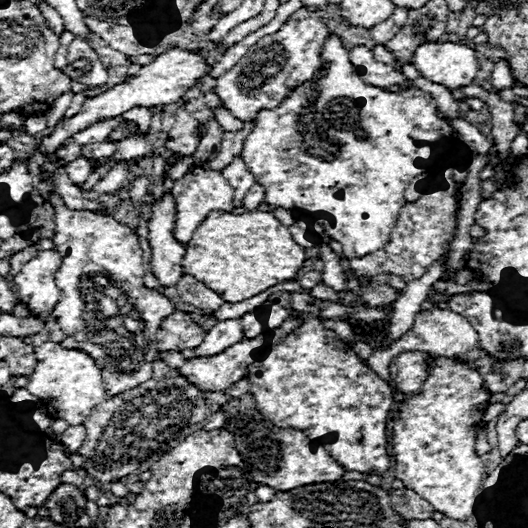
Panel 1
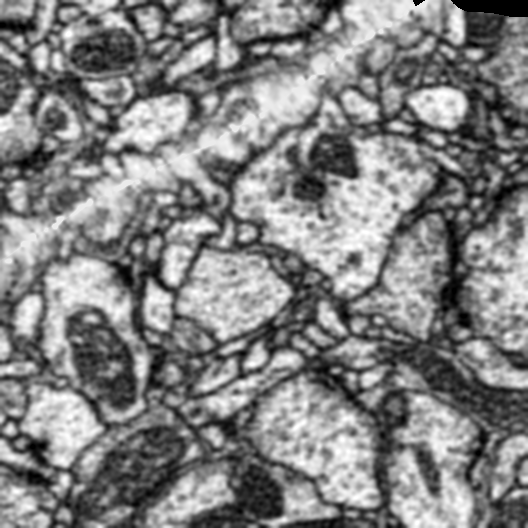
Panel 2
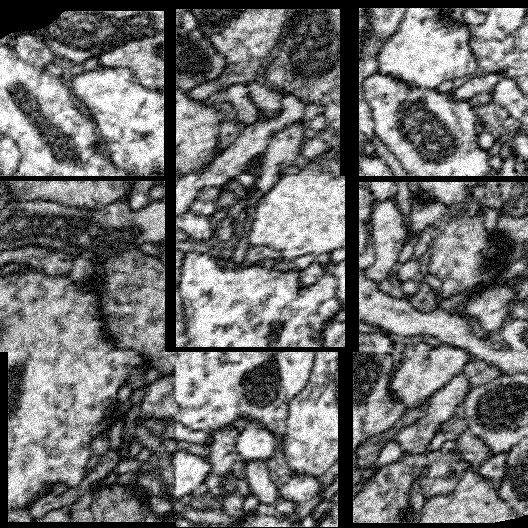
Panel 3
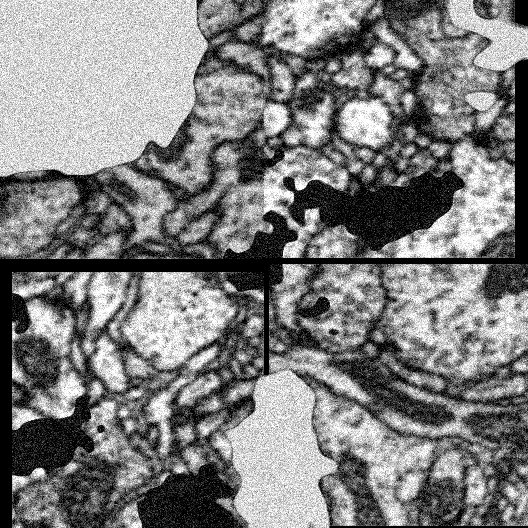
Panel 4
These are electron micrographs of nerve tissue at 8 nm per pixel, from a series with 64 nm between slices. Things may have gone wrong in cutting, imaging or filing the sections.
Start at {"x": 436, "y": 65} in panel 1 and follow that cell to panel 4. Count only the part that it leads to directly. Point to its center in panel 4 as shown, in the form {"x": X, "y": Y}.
{"x": 367, "y": 124}

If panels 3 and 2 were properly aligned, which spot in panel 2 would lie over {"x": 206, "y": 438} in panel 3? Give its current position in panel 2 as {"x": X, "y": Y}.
{"x": 403, "y": 131}

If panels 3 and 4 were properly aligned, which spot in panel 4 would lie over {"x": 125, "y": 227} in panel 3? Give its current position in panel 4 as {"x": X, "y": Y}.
{"x": 330, "y": 372}

